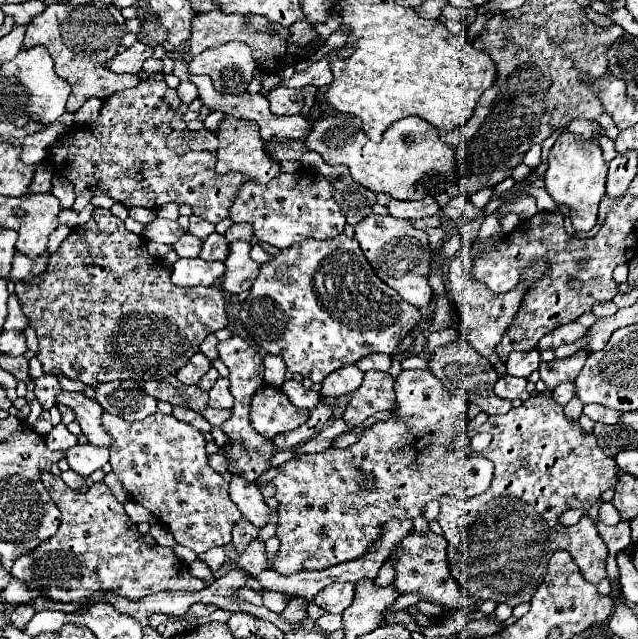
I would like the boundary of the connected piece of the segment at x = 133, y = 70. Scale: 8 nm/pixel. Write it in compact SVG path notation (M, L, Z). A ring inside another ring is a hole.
M135 42L123 54L117 54L113 60L109 60L107 68L113 70L115 74L139 74L143 68L143 62L151 56L153 56L153 48L143 46L141 42Z

